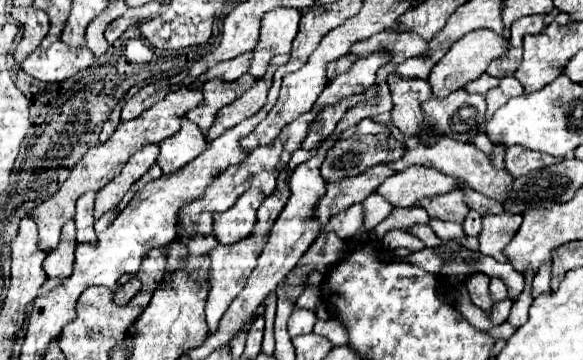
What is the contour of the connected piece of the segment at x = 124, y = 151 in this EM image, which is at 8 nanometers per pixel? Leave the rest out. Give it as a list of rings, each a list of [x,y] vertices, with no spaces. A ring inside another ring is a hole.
[[[180,88],[176,92],[170,92],[170,94],[166,94],[166,98],[162,102],[156,102],[148,110],[144,110],[144,114],[140,114],[138,118],[128,120],[128,122],[120,122],[120,126],[116,128],[116,132],[110,136],[108,142],[90,148],[84,154],[84,158],[74,166],[74,170],[70,172],[68,180],[60,186],[60,190],[52,198],[48,198],[46,202],[42,202],[38,208],[34,208],[30,212],[38,224],[40,248],[42,250],[54,250],[58,246],[60,230],[62,230],[64,222],[74,218],[74,204],[82,194],[98,192],[102,186],[106,186],[110,180],[114,180],[120,174],[120,170],[124,168],[124,164],[128,162],[128,158],[136,150],[140,150],[142,146],[159,143],[164,138],[174,136],[180,130],[180,120],[186,116],[188,110],[196,108],[202,102],[202,98],[204,98],[204,94],[200,90],[190,90],[190,88]]]

